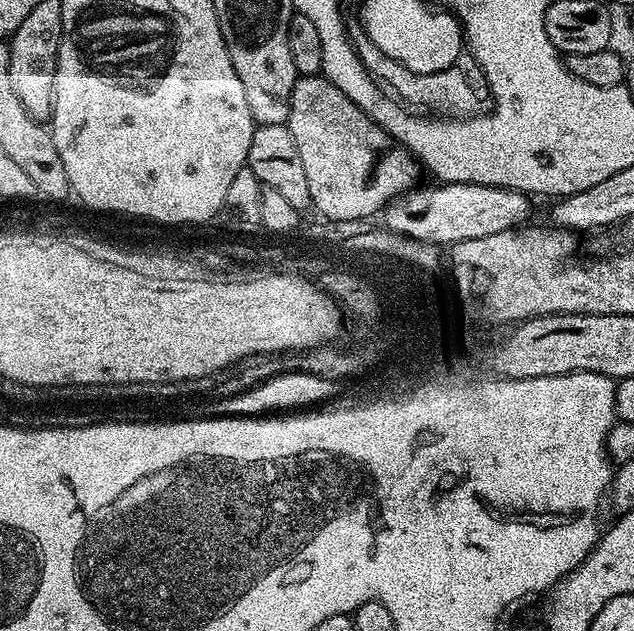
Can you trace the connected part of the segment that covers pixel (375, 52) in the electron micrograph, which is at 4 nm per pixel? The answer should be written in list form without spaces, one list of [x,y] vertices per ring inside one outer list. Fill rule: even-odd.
[[[359,18],[345,20],[345,27],[348,39],[358,53],[359,59],[363,61],[367,71],[377,82],[384,84],[386,87],[388,85],[394,91],[392,93],[411,108],[428,109],[430,111],[427,112],[444,117],[470,117],[480,109],[475,96],[472,95],[470,88],[472,81],[466,73],[460,70],[459,66],[455,65],[432,74],[416,74],[402,63],[388,57],[377,45],[374,45],[374,41],[361,27]],[[456,83],[460,83],[460,87],[456,87]],[[456,99],[460,99],[460,103],[456,103]],[[464,99],[468,99],[468,103],[464,103]]]

